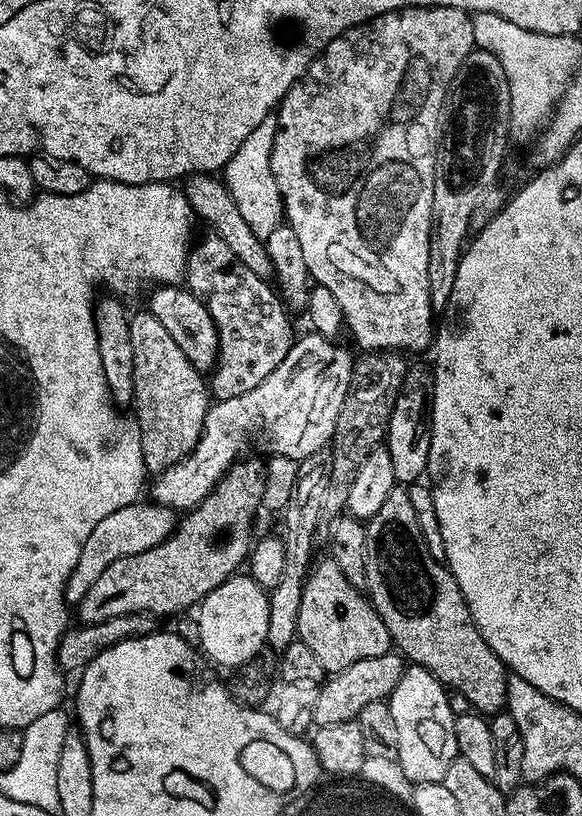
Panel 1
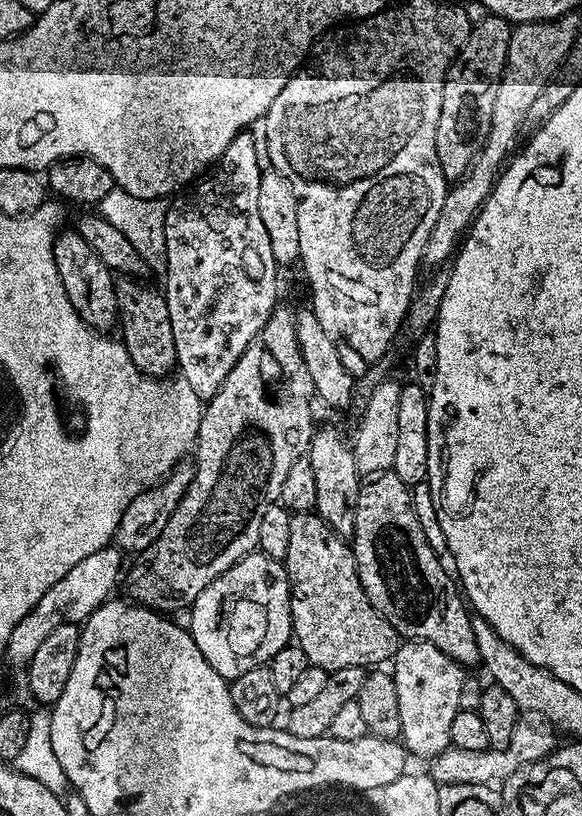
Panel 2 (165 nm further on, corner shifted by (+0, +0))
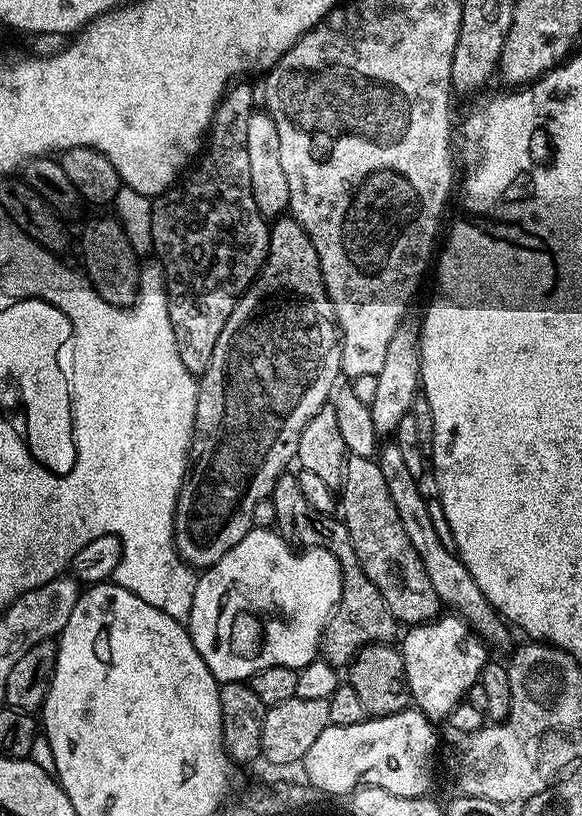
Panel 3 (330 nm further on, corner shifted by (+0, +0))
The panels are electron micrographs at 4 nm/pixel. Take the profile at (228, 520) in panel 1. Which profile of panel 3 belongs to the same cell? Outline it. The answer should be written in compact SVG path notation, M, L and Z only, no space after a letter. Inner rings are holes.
M280 218L271 225L268 237L268 256L260 268L260 274L253 280L244 295L237 300L230 318L226 318L226 326L222 326L222 334L218 334L218 342L214 342L214 354L210 358L210 366L206 366L203 376L199 377L196 393L196 413L194 414L194 430L192 432L192 446L190 449L190 467L184 477L184 485L180 487L178 502L176 503L176 549L180 551L180 558L185 564L196 570L207 570L217 564L246 534L254 527L254 506L262 499L271 497L274 482L286 471L296 458L298 438L302 438L302 430L306 430L306 422L322 410L322 406L329 403L333 388L337 387L341 379L340 370L340 326L336 323L336 311L328 301L328 292L324 288L324 276L320 272L318 254L314 250L314 242L306 234L306 230L294 218Z

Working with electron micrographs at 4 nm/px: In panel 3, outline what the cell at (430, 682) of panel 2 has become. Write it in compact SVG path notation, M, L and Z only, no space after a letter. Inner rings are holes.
M441 614L435 620L428 621L427 624L413 624L405 632L408 633L405 634L404 641L402 641L402 636L398 647L400 657L406 666L406 682L408 693L412 696L412 704L433 722L447 721L454 706L461 704L467 697L470 686L474 686L479 681L480 671L490 660L489 649L484 641L472 631L469 624L455 614Z

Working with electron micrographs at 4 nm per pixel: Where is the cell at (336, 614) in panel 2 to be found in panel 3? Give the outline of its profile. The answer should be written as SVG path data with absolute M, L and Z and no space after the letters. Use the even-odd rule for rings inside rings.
M288 470L274 482L271 499L276 515L275 531L280 533L280 537L287 544L299 546L301 549L325 548L340 560L342 594L320 639L319 655L322 659L327 664L347 666L367 644L392 644L397 639L398 621L394 618L394 614L390 614L382 594L378 594L378 586L374 586L374 582L366 578L366 570L362 570L358 562L343 519L314 510L314 506L306 502L302 494L302 486L298 486L298 475Z

